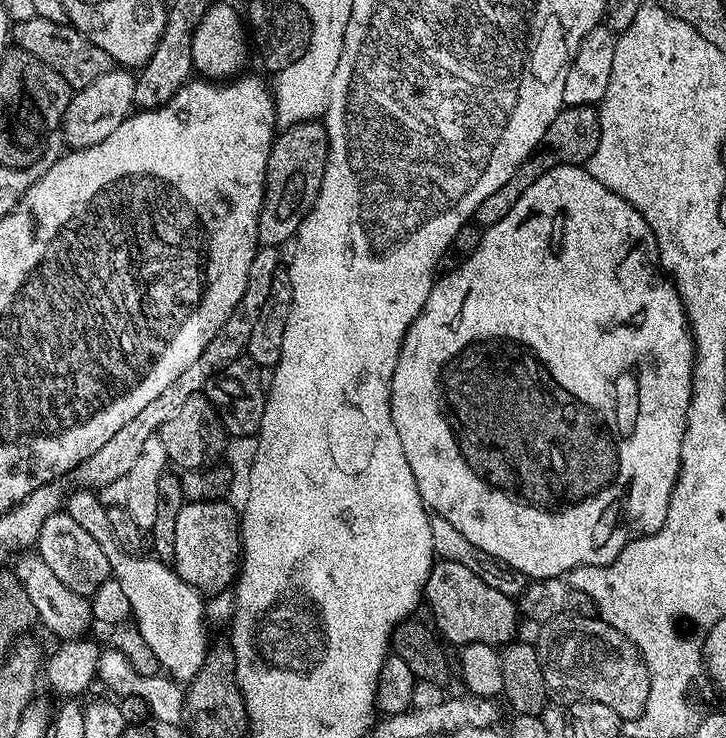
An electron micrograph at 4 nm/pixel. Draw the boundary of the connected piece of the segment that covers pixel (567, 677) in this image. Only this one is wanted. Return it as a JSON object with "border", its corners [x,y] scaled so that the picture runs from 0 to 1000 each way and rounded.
{"border":[[[770,835],[742,852],[744,863],[736,867],[738,885],[747,902],[749,927],[755,931],[755,942],[762,950],[773,949],[777,957],[791,951],[811,949],[829,951],[829,957],[840,957],[855,977],[877,976],[890,962],[890,946],[895,940],[895,913],[890,908],[890,897],[884,886],[846,848],[833,840],[813,835]]]}

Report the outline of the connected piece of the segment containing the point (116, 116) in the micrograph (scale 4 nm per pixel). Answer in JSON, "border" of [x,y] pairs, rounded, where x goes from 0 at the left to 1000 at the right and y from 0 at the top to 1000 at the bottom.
{"border":[[[156,91],[153,98],[129,106],[127,114],[117,119],[106,119],[99,126],[99,136],[91,144],[85,164],[85,180],[95,202],[123,201],[150,182],[163,176],[165,167],[178,157],[185,146],[185,117],[187,103],[169,91]]]}

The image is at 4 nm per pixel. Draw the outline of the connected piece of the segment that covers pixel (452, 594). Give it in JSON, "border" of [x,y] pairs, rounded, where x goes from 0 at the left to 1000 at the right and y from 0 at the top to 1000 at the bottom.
{"border":[[[602,757],[596,763],[584,795],[587,824],[595,828],[594,844],[599,855],[618,874],[638,875],[647,871],[672,871],[698,875],[707,871],[713,841],[713,818],[707,809],[691,805],[680,794],[669,794],[653,772],[631,767],[631,762]]]}

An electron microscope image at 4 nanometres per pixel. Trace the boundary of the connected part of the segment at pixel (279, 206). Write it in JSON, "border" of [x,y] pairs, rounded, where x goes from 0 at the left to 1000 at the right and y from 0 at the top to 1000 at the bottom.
{"border":[[[441,163],[398,168],[376,188],[366,225],[364,272],[355,290],[355,322],[364,333],[391,333],[433,279],[452,218],[452,183]]]}

